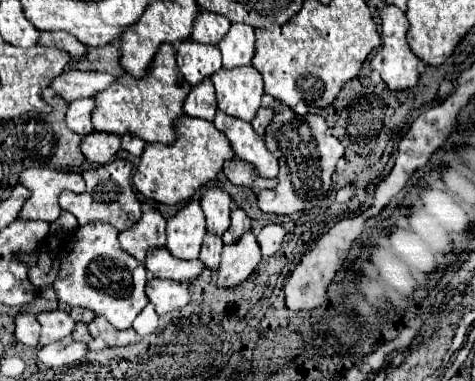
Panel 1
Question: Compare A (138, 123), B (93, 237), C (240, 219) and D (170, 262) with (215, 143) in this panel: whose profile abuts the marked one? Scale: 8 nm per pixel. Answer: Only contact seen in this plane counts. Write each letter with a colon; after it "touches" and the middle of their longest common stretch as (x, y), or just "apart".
A: touches (175, 134)
B: apart
C: apart
D: apart

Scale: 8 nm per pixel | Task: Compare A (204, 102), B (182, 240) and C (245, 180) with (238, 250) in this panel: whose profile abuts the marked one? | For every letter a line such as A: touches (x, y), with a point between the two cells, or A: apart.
A: apart
B: apart
C: apart

